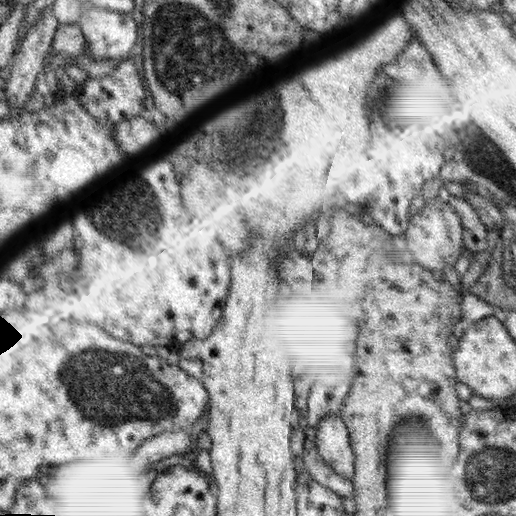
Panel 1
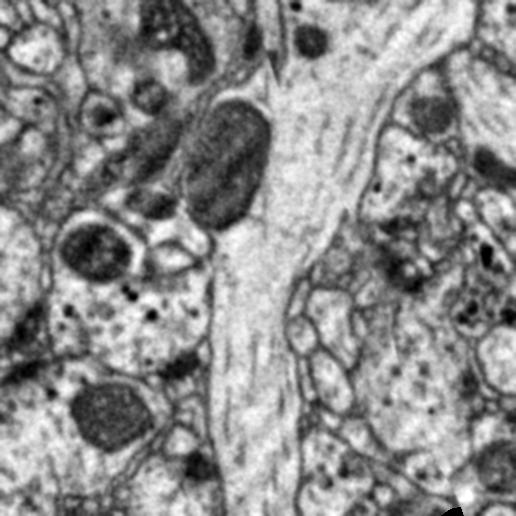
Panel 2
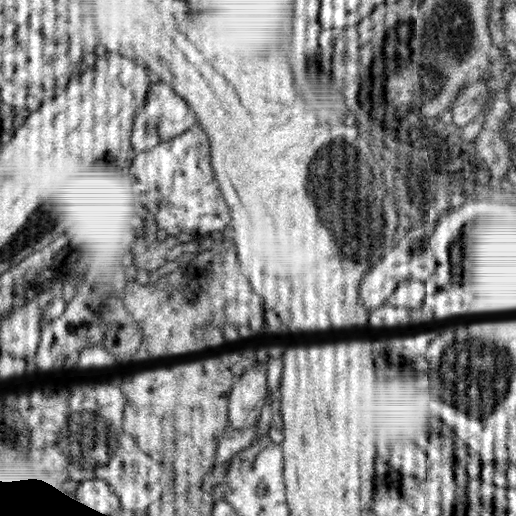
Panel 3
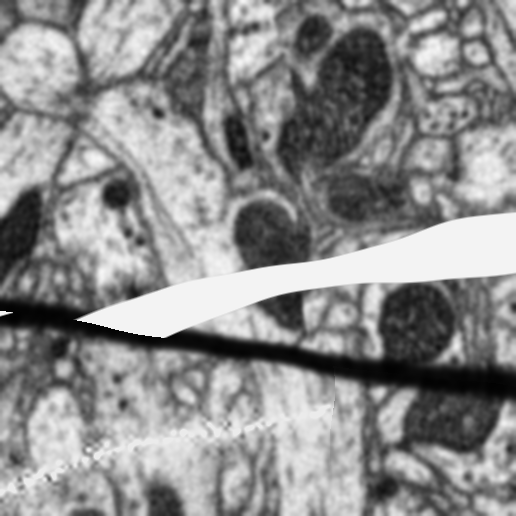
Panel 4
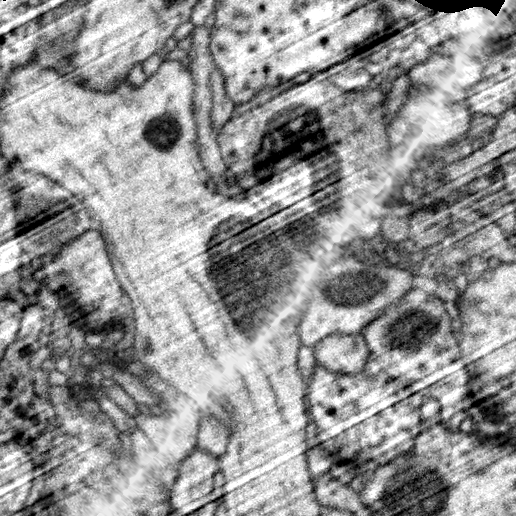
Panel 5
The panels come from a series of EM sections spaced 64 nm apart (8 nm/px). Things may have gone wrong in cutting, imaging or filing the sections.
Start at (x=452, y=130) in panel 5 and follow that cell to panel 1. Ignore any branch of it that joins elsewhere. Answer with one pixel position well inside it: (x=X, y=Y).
(x=107, y=35)

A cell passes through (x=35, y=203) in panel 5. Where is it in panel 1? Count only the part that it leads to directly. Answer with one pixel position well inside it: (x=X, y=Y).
(x=416, y=69)

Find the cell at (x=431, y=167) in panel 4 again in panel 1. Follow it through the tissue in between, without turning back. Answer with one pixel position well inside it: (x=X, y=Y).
(x=139, y=138)

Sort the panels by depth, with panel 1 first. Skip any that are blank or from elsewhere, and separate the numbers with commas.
1, 4, 3, 2, 5

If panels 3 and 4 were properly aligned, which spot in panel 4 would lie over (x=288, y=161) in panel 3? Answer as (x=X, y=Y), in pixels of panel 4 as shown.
(x=214, y=217)

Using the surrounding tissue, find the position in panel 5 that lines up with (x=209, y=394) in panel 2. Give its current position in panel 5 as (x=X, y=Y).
(x=312, y=486)

